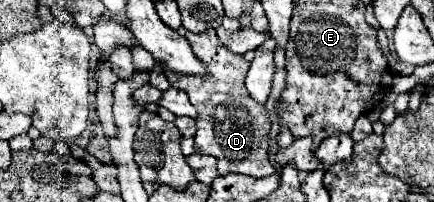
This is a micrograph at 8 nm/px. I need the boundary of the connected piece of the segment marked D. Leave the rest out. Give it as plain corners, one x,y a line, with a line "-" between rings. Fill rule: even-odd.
205,30
201,34
187,32
185,38
193,46
195,56
209,66
209,76
185,76
165,68
165,74
171,86
181,88
191,98
191,104
197,108
197,134
195,144
199,154
211,154
217,158
219,174
247,174
253,178
271,176
275,172
273,164
267,158
267,140
269,140
269,116
263,104
251,100
245,90
245,76
249,62
243,56
229,52
217,38
215,30

